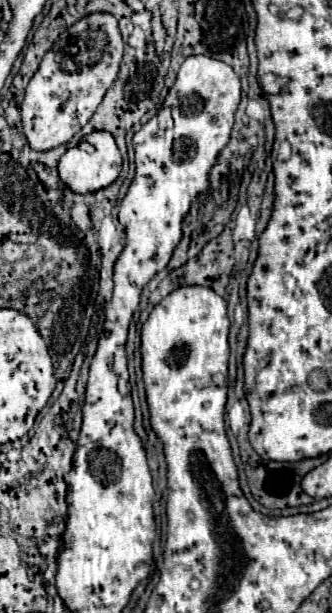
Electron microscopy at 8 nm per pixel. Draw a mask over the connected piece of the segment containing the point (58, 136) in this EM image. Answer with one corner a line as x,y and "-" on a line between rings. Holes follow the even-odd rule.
85,16
77,20
73,26
69,26
53,44
53,48
43,56
37,72
33,74
33,78
29,80
25,88
25,98
21,104
21,120
23,120
23,132
29,146
37,152
45,152
61,144
67,144
87,124
87,120
93,116
93,112
101,104
105,92
117,78
121,58
123,58
123,40
121,40
115,16
-
89,26
103,30
109,42
101,50
101,60
95,66
85,70
87,74
69,76
67,72
63,72
61,62
73,58
75,54
81,52
81,48
85,48
85,44
81,44
81,32
85,32

